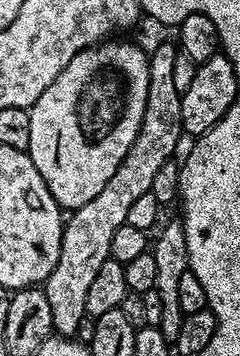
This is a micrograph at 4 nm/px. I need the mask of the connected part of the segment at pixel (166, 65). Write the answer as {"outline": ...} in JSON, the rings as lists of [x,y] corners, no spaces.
{"outline":[[[175,42],[160,43],[148,55],[148,88],[146,89],[146,109],[142,113],[142,125],[138,137],[134,137],[134,145],[122,157],[118,169],[114,169],[114,177],[102,185],[102,193],[94,197],[94,201],[86,201],[86,205],[75,208],[67,216],[62,233],[62,249],[58,253],[58,265],[54,265],[54,273],[44,280],[42,289],[46,293],[46,301],[50,301],[50,314],[54,316],[52,322],[55,334],[60,337],[75,336],[78,329],[78,321],[88,314],[86,309],[86,292],[90,290],[90,285],[94,281],[94,276],[98,274],[98,269],[110,257],[110,241],[114,237],[122,224],[127,221],[127,213],[132,208],[134,201],[138,200],[142,194],[151,191],[154,185],[154,177],[162,165],[166,165],[173,158],[172,155],[179,145],[180,139],[184,135],[182,129],[182,105],[180,104],[180,91],[174,89],[174,61],[178,54],[178,47]]]}

